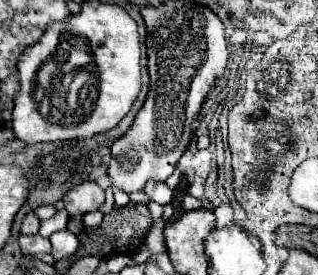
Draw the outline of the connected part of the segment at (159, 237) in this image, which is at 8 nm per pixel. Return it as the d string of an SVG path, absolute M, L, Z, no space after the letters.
M160 217L154 225L152 225L152 229L150 229L150 233L148 233L148 237L146 237L146 245L148 245L148 249L152 251L152 253L164 253L166 251L166 241L164 241L164 219Z

